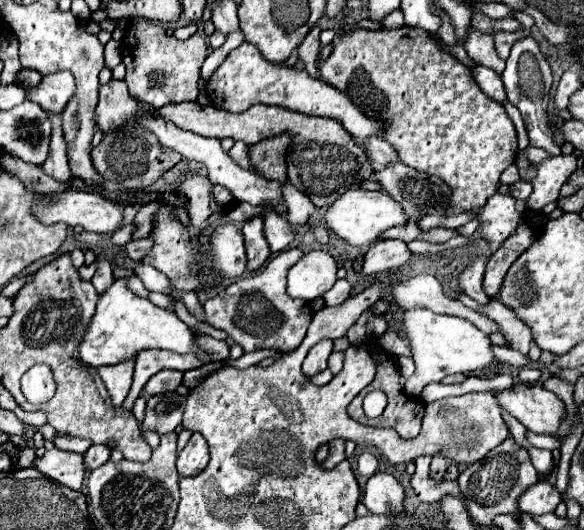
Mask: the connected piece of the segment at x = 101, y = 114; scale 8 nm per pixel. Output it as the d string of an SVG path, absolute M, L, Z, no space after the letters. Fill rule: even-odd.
M110 79L106 85L100 85L100 101L96 107L96 123L104 133L124 125L126 121L134 121L132 115L138 111L136 101L130 97L126 83L118 79Z

